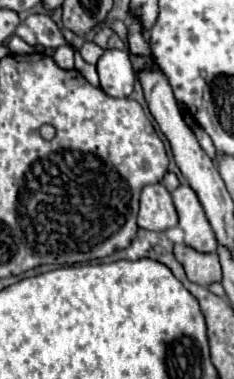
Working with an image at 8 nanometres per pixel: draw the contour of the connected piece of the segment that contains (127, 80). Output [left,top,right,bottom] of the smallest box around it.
[96,50,134,98]

